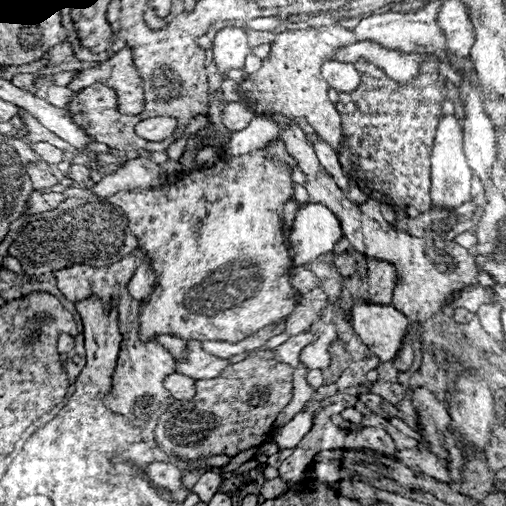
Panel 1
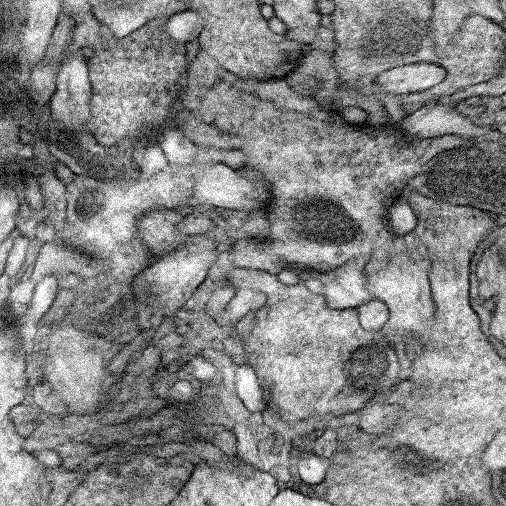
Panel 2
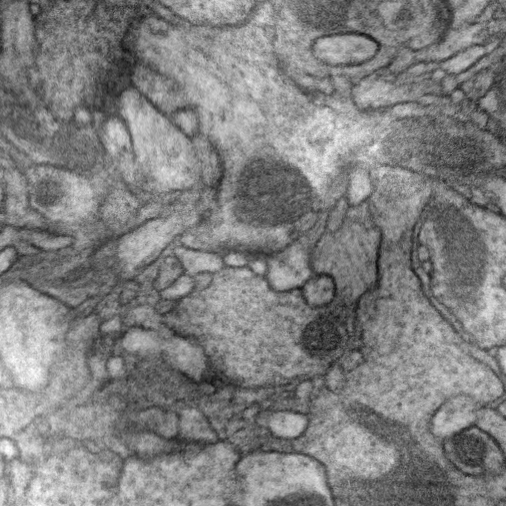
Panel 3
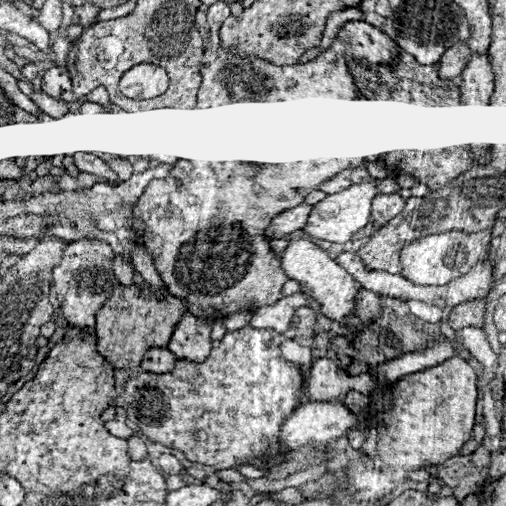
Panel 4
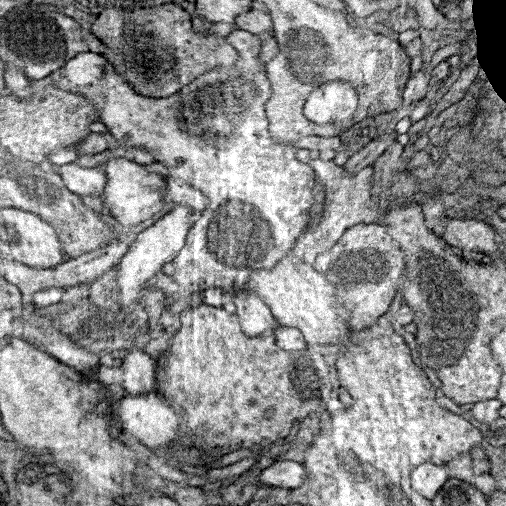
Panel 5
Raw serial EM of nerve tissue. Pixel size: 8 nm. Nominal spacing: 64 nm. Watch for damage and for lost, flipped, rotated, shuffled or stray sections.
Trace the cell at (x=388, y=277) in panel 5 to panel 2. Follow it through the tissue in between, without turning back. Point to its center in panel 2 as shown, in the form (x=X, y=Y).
(x=440, y=229)

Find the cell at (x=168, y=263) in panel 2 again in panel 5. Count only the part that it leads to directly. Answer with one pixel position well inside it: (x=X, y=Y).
(x=161, y=242)

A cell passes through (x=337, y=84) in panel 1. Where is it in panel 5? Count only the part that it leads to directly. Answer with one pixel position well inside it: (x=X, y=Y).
(x=211, y=140)

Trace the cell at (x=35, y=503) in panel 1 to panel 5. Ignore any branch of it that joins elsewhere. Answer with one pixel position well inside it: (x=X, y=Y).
(x=425, y=480)

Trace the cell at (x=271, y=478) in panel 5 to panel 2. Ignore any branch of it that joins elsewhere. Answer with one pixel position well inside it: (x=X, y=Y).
(x=311, y=469)

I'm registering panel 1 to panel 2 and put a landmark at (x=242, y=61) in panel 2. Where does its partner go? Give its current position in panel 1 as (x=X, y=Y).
(x=288, y=105)

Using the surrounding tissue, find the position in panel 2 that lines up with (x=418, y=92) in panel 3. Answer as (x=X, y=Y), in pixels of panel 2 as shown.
(x=470, y=124)

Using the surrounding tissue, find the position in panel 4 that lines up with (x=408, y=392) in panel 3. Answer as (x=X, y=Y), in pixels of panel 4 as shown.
(x=45, y=459)

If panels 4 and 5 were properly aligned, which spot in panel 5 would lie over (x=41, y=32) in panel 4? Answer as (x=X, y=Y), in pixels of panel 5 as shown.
(x=435, y=31)

